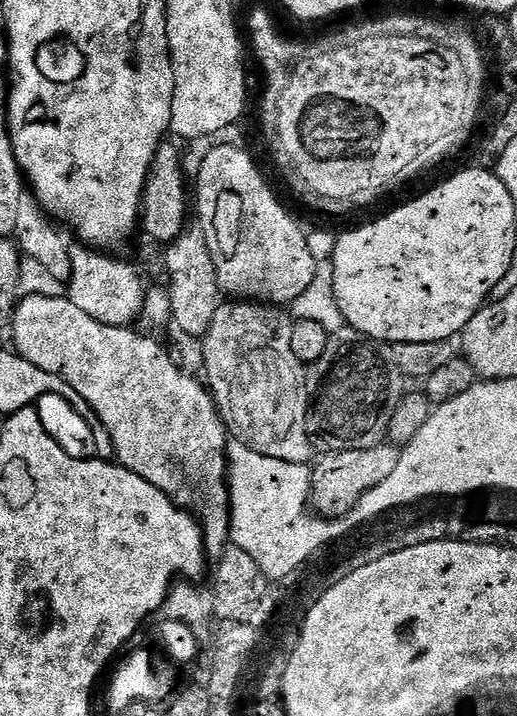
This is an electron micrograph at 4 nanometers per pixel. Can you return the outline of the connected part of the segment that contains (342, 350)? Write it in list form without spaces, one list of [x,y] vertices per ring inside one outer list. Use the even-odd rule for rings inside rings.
[[[345,327],[331,333],[326,342],[326,351],[318,362],[307,365],[308,381],[308,434],[313,445],[325,453],[345,452],[346,450],[370,450],[388,440],[390,417],[406,391],[406,377],[392,361],[391,347],[379,340],[372,340],[358,330]]]

